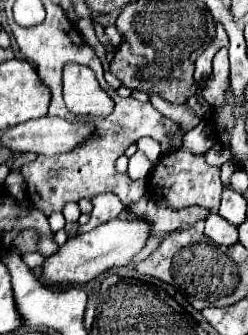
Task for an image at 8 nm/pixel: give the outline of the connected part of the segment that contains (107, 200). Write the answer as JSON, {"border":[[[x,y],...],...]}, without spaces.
{"border":[[[112,193],[96,195],[96,197],[92,199],[92,203],[94,203],[94,209],[92,209],[92,213],[90,213],[90,221],[88,221],[86,225],[82,225],[76,235],[82,235],[82,233],[86,233],[86,231],[92,231],[92,229],[96,229],[98,225],[102,225],[102,223],[118,217],[118,215],[124,211],[124,205],[120,205],[120,199],[118,199],[118,197],[112,197]]]}

